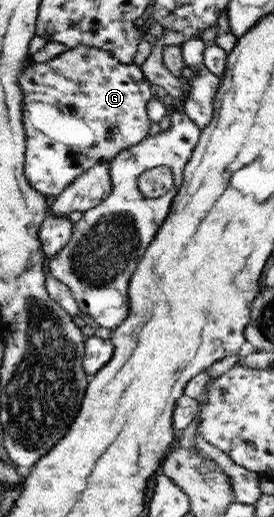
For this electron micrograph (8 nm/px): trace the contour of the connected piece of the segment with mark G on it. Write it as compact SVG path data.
M86 45L67 48L66 51L63 51L48 62L30 64L30 68L23 70L23 74L19 76L18 82L23 91L23 123L26 126L26 176L28 183L42 195L59 196L76 178L87 173L97 163L109 161L109 159L112 160L116 155L122 153L123 150L139 144L149 136L148 129L150 129L151 119L146 117L146 105L150 105L152 99L152 91L150 91L150 85L148 85L149 81L144 79L140 66L136 66L134 63L122 64L108 51Z

